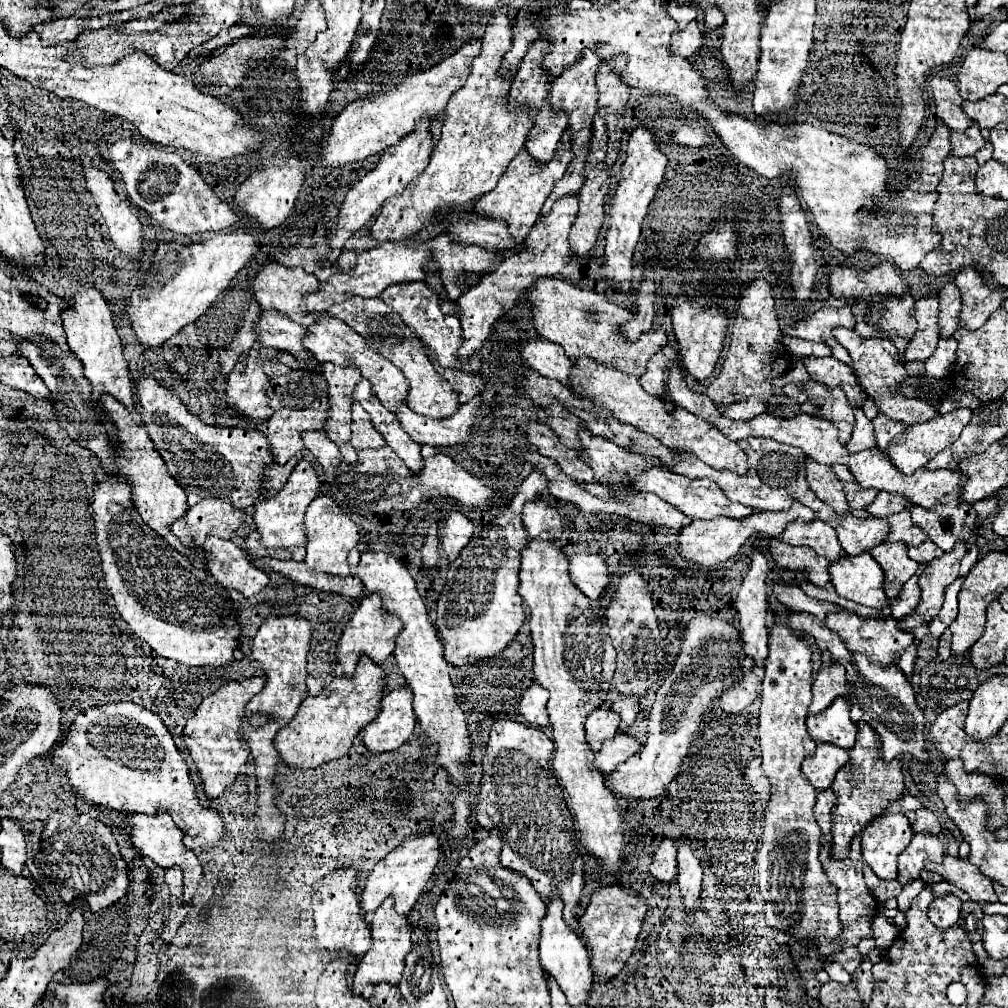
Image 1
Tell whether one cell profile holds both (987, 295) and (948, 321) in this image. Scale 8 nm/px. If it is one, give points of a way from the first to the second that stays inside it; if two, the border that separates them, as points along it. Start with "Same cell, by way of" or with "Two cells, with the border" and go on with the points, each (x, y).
Two cells, with the border (953, 282), (956, 282), (957, 292), (959, 292), (960, 294), (961, 301), (960, 312), (958, 315), (959, 328)

